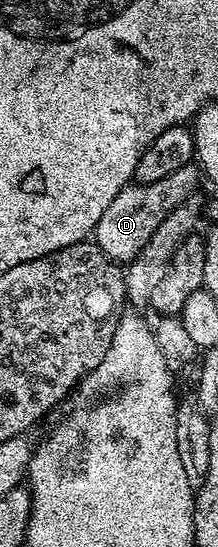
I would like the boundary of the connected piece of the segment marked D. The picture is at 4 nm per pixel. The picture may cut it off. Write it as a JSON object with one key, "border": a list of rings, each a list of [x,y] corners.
{"border":[[[188,165],[177,169],[177,173],[169,173],[169,177],[161,177],[161,181],[153,181],[152,183],[132,182],[123,187],[121,193],[117,193],[117,197],[113,197],[113,201],[109,201],[109,209],[105,209],[105,213],[101,213],[101,221],[97,221],[93,232],[93,242],[116,263],[120,265],[129,264],[141,253],[142,247],[150,241],[161,221],[165,217],[169,217],[170,211],[181,205],[191,195],[196,194],[197,187],[195,186],[198,185],[199,179],[201,180],[200,168],[195,165]]]}

